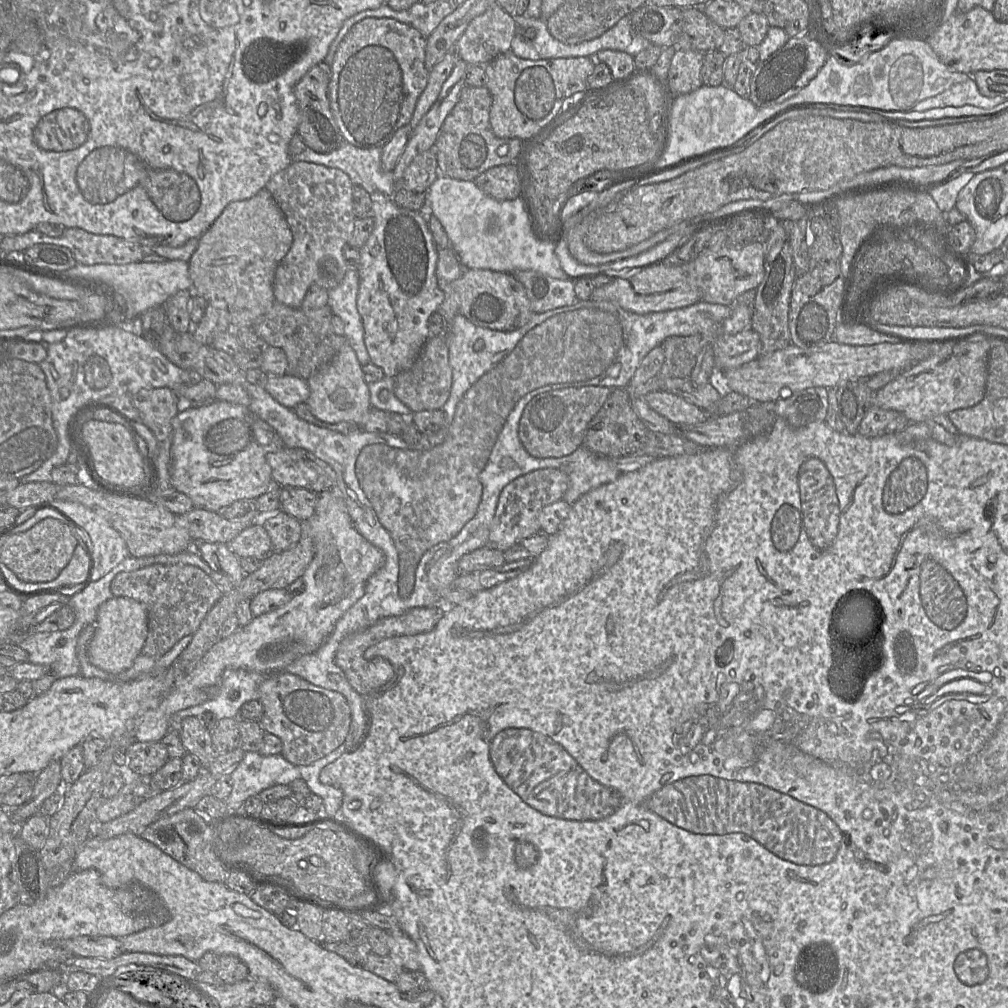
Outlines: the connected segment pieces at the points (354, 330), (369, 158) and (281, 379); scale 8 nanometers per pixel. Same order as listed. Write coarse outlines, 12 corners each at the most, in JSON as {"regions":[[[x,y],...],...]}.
{"regions":[[[348,269],[328,290],[327,305],[344,323],[362,366],[371,363],[357,310],[359,275]],[[344,143],[321,154],[306,147],[292,162],[339,169],[369,194],[399,185],[381,168],[382,148]],[[269,376],[264,388],[289,409],[307,402],[308,380]]]}

